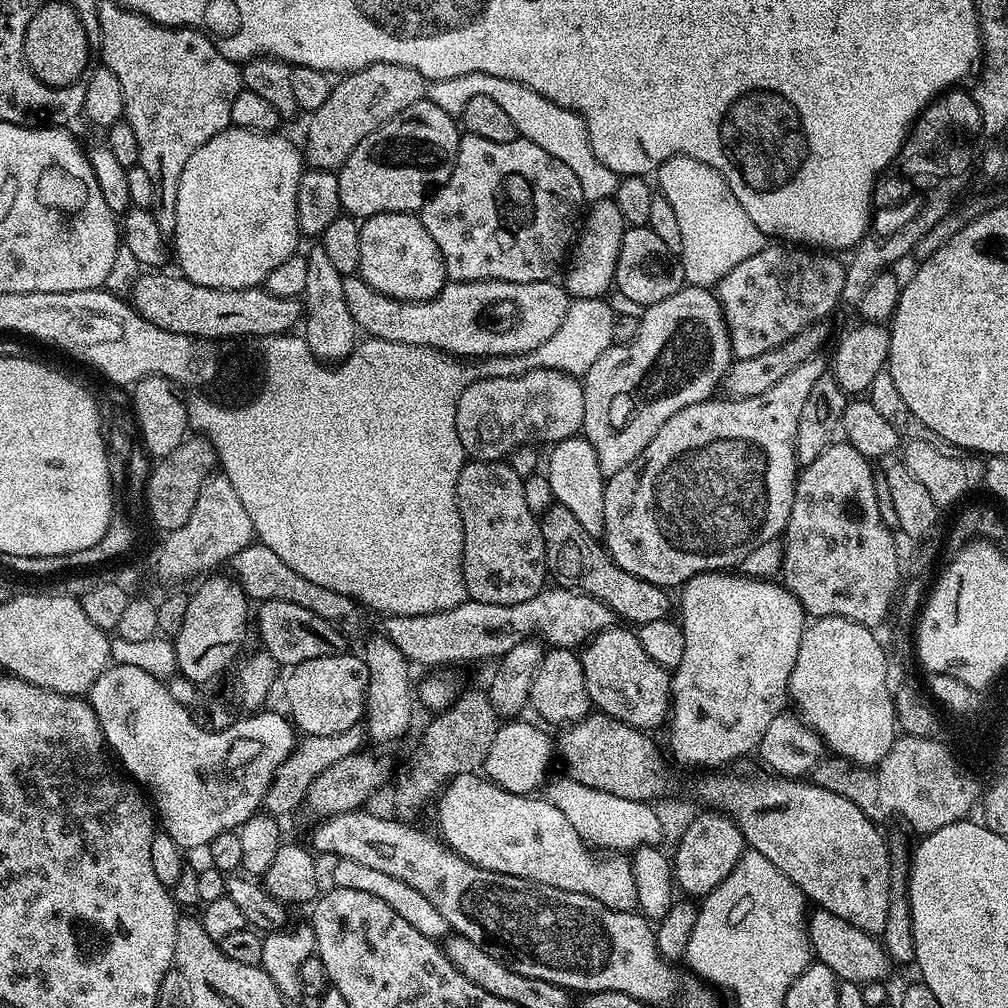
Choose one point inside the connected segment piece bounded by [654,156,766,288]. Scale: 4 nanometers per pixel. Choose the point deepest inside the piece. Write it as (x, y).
(716, 233)

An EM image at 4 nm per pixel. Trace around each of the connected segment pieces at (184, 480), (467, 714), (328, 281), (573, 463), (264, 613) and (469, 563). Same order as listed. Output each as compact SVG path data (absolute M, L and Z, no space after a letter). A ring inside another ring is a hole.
M199 434L185 438L173 452L155 461L148 476L146 507L149 518L161 528L161 533L167 534L186 526L186 518L190 518L190 510L194 510L202 486L217 468L214 446Z
M476 688L461 691L445 712L433 715L424 728L424 737L404 773L397 775L396 808L400 812L412 812L419 804L435 801L448 781L461 772L476 772L490 750L490 742L498 727L498 717L492 711L492 701L487 691Z
M313 247L313 252L307 253L306 262L306 290L302 297L302 335L304 341L310 346L313 356L321 362L339 362L350 355L358 343L358 329L354 318L350 318L350 310L346 307L345 299L342 298L342 282L344 277L334 270L334 265L326 255L322 247Z
M577 434L566 438L565 440L555 441L551 445L552 453L546 456L546 468L548 464L548 488L552 491L552 500L555 503L566 506L566 510L570 510L570 514L574 514L574 518L578 518L578 522L582 526L582 530L586 530L586 534L600 538L604 536L604 518L603 518L603 494L606 477L598 466L598 454L594 450L594 446L590 446L590 442L585 440L583 435Z
M265 600L254 612L254 632L260 635L263 651L276 660L280 666L295 666L302 662L321 660L327 656L338 656L345 651L346 637L326 618L318 618L311 610L303 606L294 606L294 602Z
M469 459L464 469L458 474L456 483L456 498L460 502L460 517L462 518L463 530L463 580L467 597L476 602L483 602L486 605L517 605L518 602L529 601L530 598L543 591L548 576L547 564L545 562L545 542L542 539L542 532L539 519L533 514L532 508L528 505L528 496L524 493L525 481L515 472L504 460L474 460Z

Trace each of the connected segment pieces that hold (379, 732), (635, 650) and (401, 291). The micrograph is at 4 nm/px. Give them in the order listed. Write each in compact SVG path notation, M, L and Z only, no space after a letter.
M377 634L367 642L362 658L367 664L367 697L364 699L364 727L372 741L390 742L402 737L412 720L412 710L416 708L414 680L412 684L411 663L388 637Z
M613 626L604 632L599 632L583 645L582 651L579 653L591 707L599 710L603 715L612 716L615 720L621 720L623 724L629 724L631 728L637 730L650 730L648 728L656 728L660 723L661 727L670 716L672 678L669 669L658 666L658 662L654 662L650 658L650 654L646 654L646 650L642 650L635 631L624 628Z
M387 212L367 217L360 224L358 238L360 275L374 290L395 300L429 300L443 290L444 259L419 215Z

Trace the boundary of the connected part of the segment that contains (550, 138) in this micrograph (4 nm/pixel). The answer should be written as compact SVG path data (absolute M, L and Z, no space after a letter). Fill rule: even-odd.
M481 72L458 74L458 78L433 80L426 88L427 99L432 100L434 106L446 110L446 114L457 118L462 114L462 110L466 110L466 102L470 102L470 98L478 94L486 94L486 98L498 102L498 106L506 110L506 115L514 121L517 137L542 146L546 154L564 163L572 171L574 178L578 178L578 186L582 186L585 201L595 202L615 197L618 177L606 166L602 166L598 158L594 158L586 122L578 113L550 102L550 98L542 98L538 90L530 90L530 86L522 82L494 78L494 74L482 74Z

